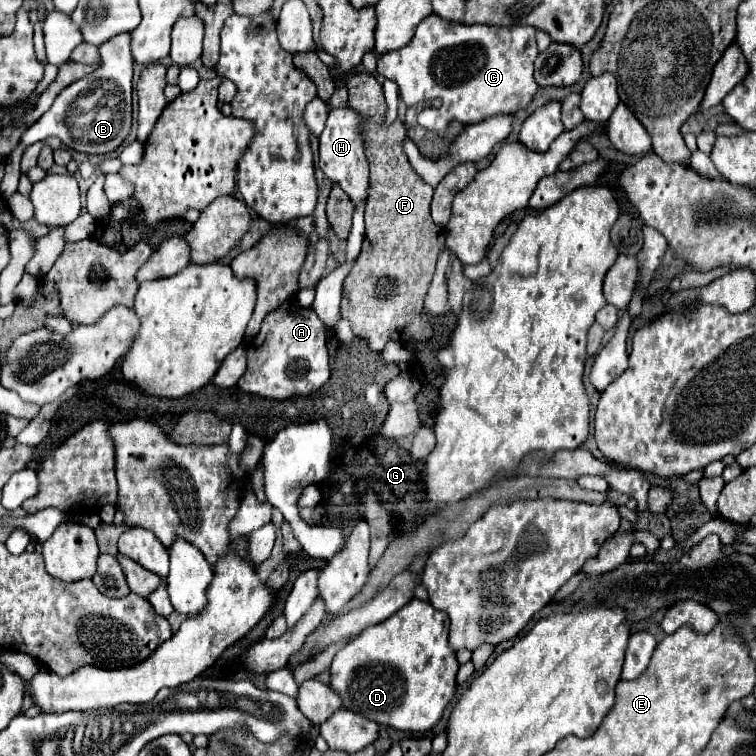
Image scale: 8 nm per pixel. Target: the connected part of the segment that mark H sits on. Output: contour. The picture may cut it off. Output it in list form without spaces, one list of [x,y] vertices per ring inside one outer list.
[[[346,107],[346,109],[330,109],[328,123],[320,135],[320,169],[328,179],[338,183],[348,197],[358,203],[366,199],[368,191],[368,165],[366,155],[362,149],[362,115],[358,111]]]

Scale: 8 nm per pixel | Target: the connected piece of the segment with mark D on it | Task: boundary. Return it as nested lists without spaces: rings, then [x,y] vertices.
[[[412,599],[386,621],[370,625],[350,639],[336,653],[330,667],[330,687],[342,697],[342,707],[378,725],[388,725],[400,731],[428,731],[434,727],[456,691],[458,661],[448,645],[448,625],[450,621],[446,613],[434,609],[428,601]]]

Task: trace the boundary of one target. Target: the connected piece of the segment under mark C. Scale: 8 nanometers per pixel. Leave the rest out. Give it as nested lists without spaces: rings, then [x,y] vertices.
[[[432,13],[416,27],[416,33],[406,47],[378,55],[378,73],[398,83],[402,101],[408,107],[424,99],[440,97],[446,123],[460,121],[472,125],[494,115],[514,115],[532,103],[538,91],[538,83],[532,75],[536,55],[536,29],[530,29],[530,25],[514,25],[514,29],[498,29],[494,25],[454,25]]]

